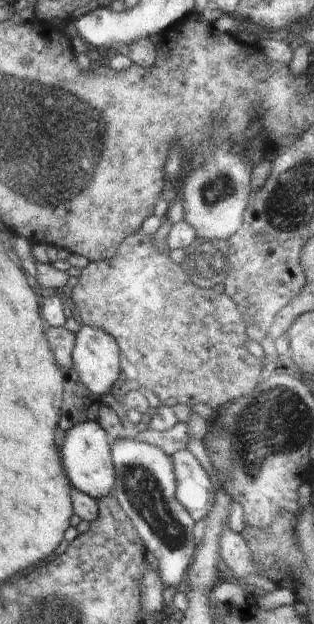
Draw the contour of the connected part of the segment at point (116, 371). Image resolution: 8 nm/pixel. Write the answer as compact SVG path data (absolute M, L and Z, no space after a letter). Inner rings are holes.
M83 325L75 334L71 357L79 382L96 396L111 392L114 382L121 378L120 349L104 330Z

